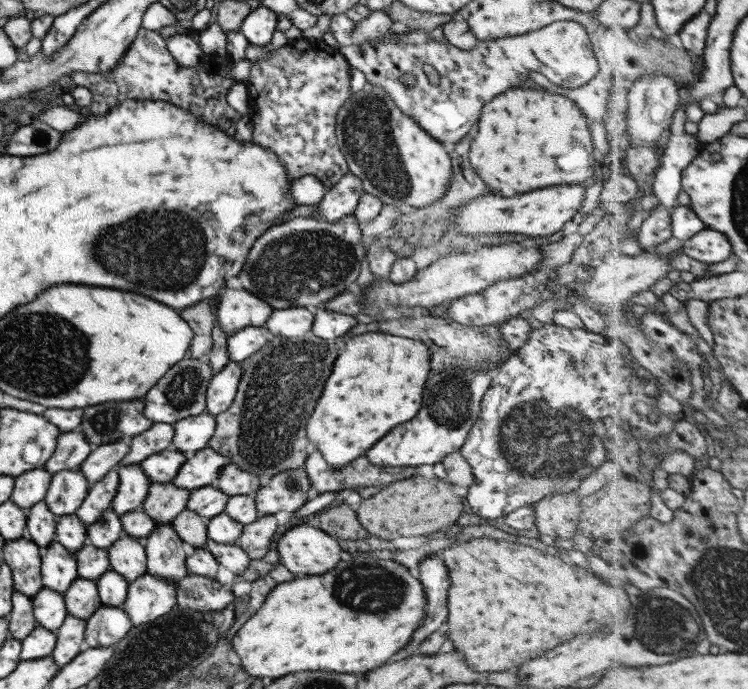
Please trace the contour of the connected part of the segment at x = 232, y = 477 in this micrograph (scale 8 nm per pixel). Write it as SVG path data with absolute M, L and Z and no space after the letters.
M231 463L223 467L213 486L225 492L228 497L237 494L249 495L260 487L259 478L255 474L245 472L243 468L237 468Z

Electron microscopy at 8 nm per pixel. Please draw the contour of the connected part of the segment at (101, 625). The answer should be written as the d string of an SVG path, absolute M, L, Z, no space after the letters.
M99 607L85 619L83 643L88 648L107 648L121 640L131 628L129 618L121 607Z

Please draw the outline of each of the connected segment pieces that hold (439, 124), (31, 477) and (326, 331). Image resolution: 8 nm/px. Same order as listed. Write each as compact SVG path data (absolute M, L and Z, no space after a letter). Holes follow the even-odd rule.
M569 20L551 22L527 34L477 41L471 50L455 48L444 38L441 41L435 41L427 35L427 31L410 29L403 35L401 33L389 35L381 40L363 41L358 45L343 46L339 52L345 57L349 68L360 70L366 82L379 86L404 116L411 118L419 128L431 136L431 139L438 141L441 145L459 143L459 140L471 132L472 127L477 123L484 105L507 89L522 86L529 72L542 75L555 86L556 90L561 91L567 88L577 88L585 83L590 84L613 73L607 60L600 53L599 46L588 38L580 24ZM423 64L429 64L437 71L439 74L437 85L429 83L421 69ZM402 74L413 75L413 87L403 85Z
M44 468L22 472L13 479L13 490L8 500L26 512L31 506L43 500L50 480L51 474L45 472Z
M324 307L313 309L313 322L310 332L313 337L332 341L353 328L357 322L353 316L339 312L329 312Z

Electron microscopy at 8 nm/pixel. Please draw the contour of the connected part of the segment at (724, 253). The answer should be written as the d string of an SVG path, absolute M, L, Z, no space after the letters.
M705 229L684 242L680 252L687 254L695 260L709 264L717 264L727 260L732 250L731 242L726 234L715 229Z

